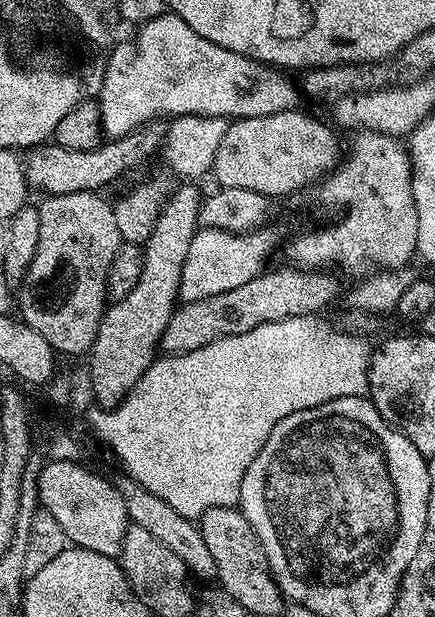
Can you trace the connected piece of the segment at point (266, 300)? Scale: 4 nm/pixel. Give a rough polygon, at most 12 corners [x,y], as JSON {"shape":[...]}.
{"shape":[[319,268],[268,269],[237,288],[182,303],[167,354],[227,334],[318,315],[338,280]]}

